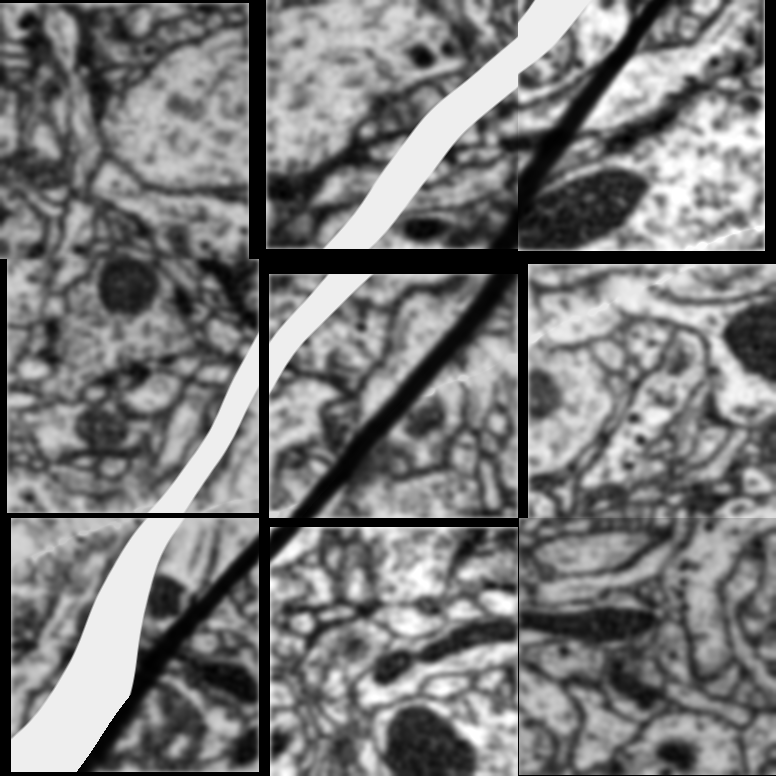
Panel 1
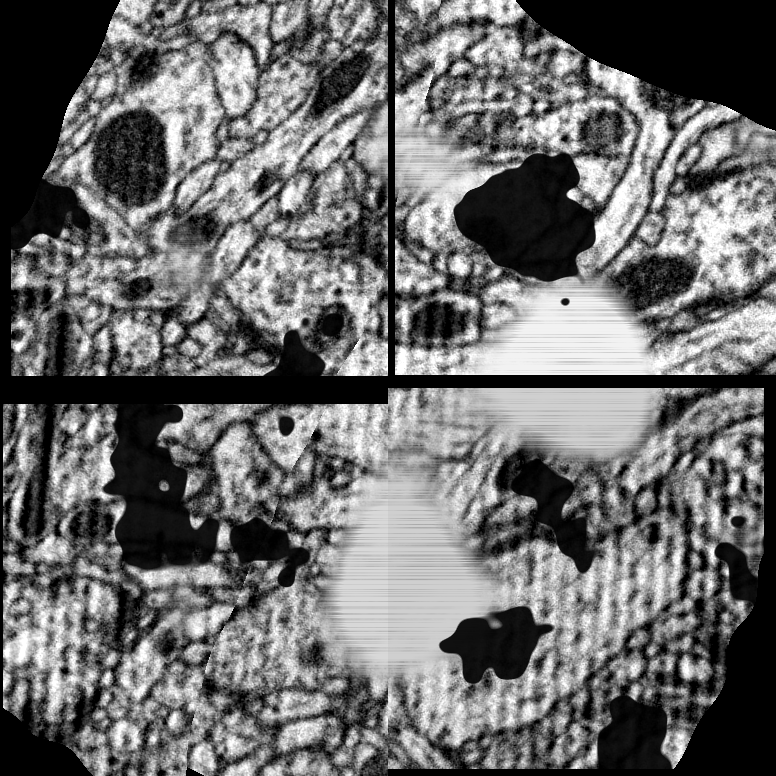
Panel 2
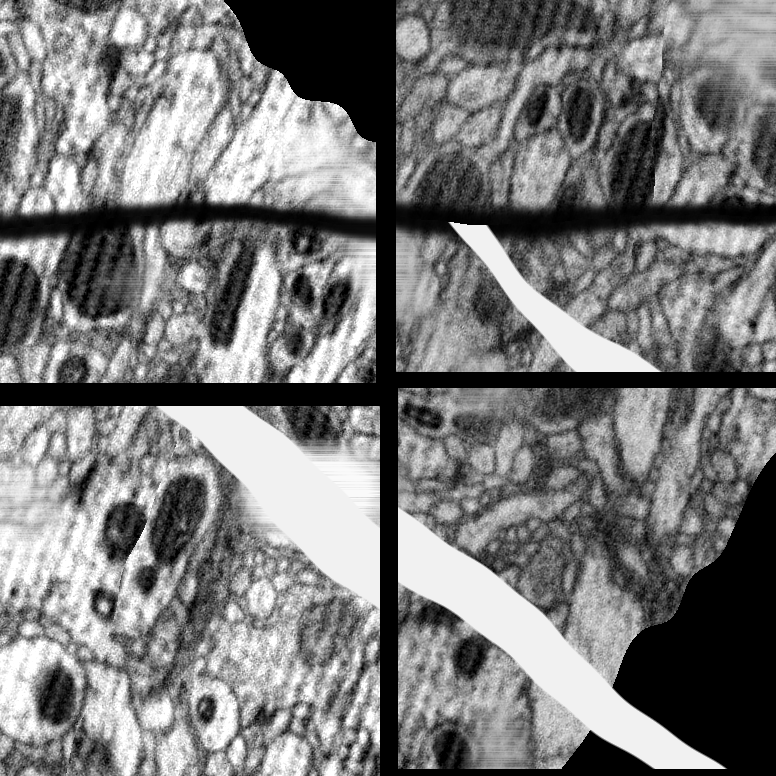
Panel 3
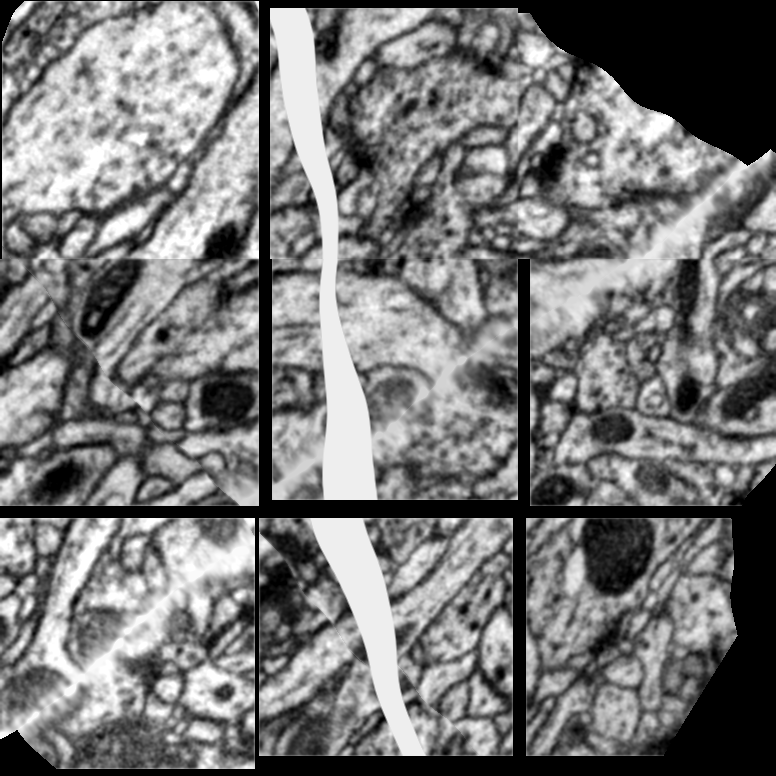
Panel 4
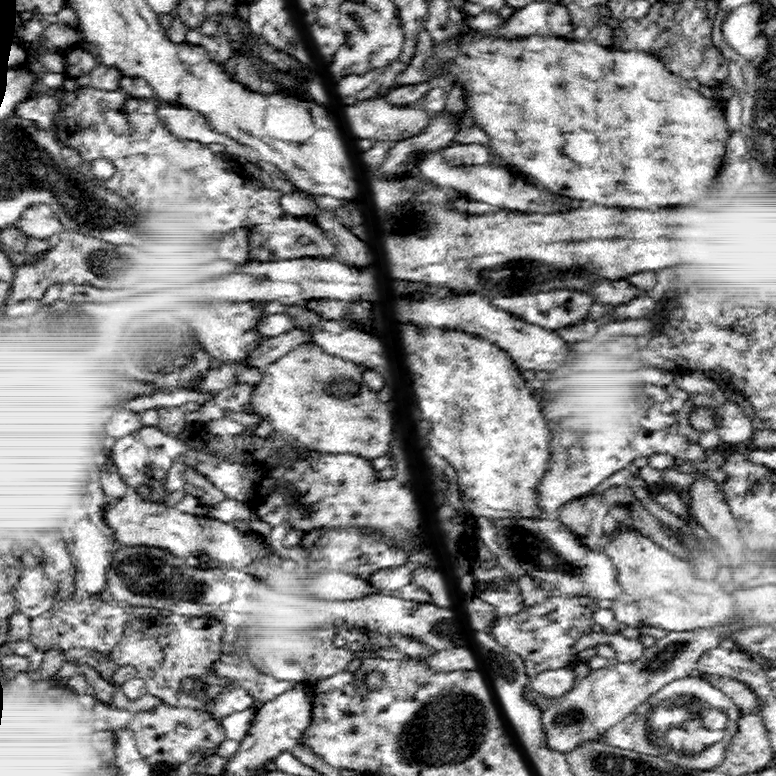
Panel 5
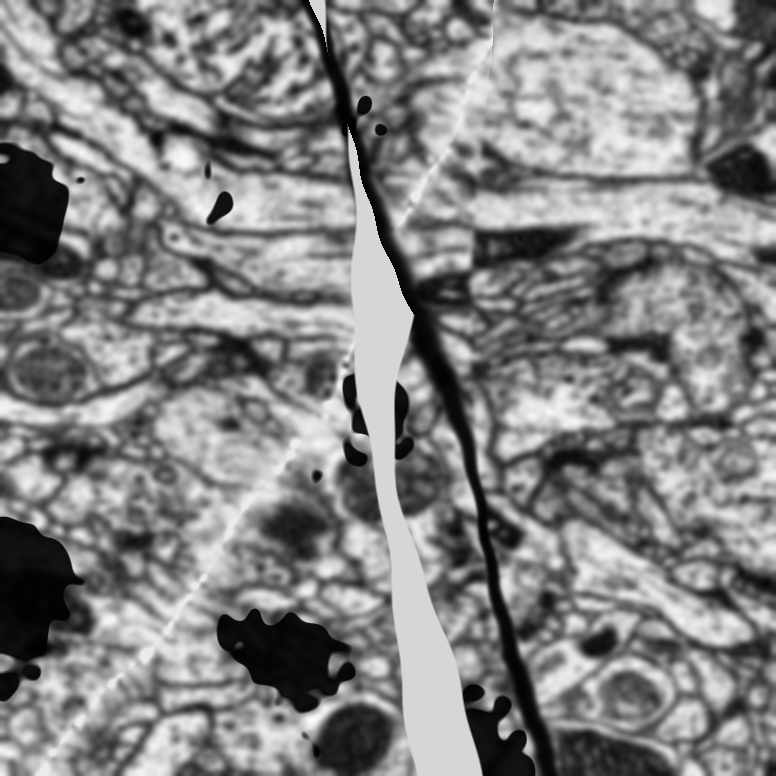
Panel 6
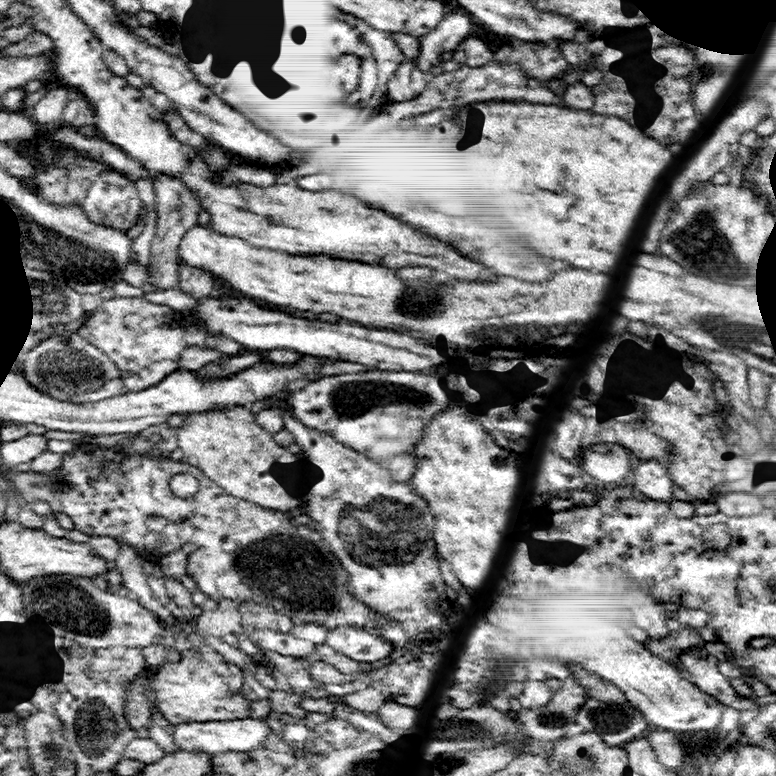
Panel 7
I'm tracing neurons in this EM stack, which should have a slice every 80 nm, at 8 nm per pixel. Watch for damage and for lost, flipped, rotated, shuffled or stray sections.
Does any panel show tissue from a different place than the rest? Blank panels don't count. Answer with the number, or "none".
3

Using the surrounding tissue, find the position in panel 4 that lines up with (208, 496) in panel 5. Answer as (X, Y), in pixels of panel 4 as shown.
(271, 649)

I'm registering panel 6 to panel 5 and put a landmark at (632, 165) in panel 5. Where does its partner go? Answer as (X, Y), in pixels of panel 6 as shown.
(594, 135)

